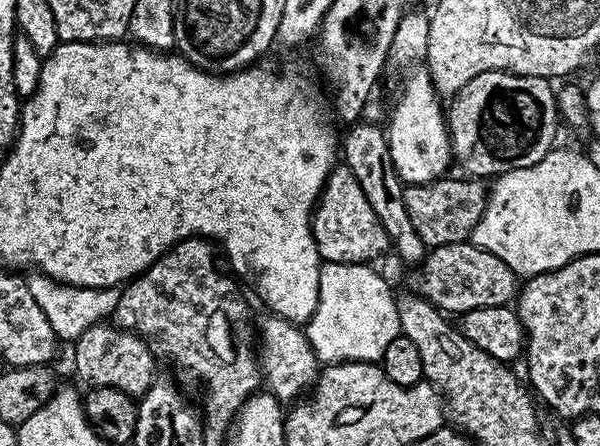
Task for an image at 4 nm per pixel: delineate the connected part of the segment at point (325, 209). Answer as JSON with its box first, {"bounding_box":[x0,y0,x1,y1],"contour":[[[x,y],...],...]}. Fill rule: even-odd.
{"bounding_box":[311,165,388,263],"contour":[[[339,165],[327,177],[319,201],[315,204],[311,216],[311,235],[319,250],[320,260],[328,263],[367,263],[375,261],[383,250],[388,250],[387,230],[377,221],[377,213],[373,213],[373,205],[357,185],[357,177],[353,177],[346,165]]]}

